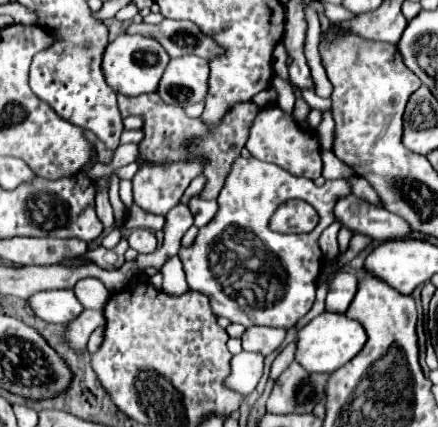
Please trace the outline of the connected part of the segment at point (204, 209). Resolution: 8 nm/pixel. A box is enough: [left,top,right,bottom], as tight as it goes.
[188,195,218,227]

